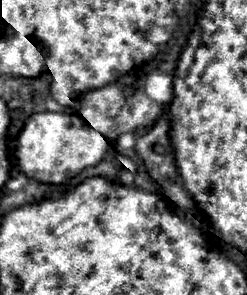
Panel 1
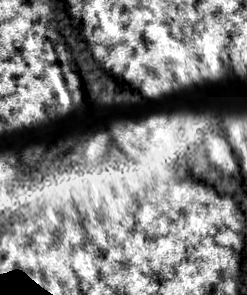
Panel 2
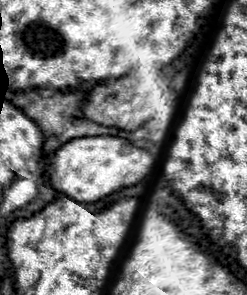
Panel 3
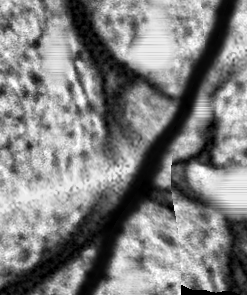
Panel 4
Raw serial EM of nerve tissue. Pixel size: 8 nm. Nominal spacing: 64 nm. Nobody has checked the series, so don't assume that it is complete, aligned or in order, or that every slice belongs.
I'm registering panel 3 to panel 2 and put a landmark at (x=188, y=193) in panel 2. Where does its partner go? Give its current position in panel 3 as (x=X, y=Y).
(x=60, y=212)

